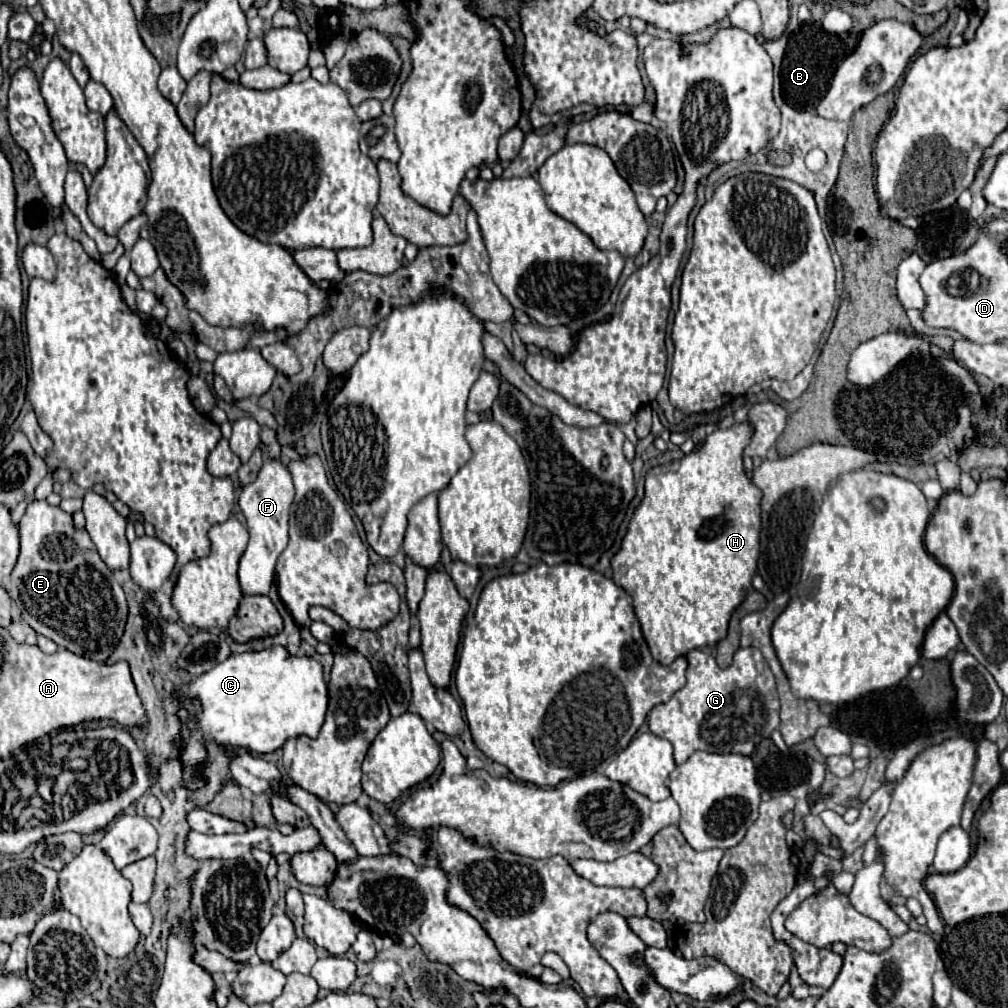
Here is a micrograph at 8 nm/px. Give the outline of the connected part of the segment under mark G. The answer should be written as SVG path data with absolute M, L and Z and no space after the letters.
M754 647L738 649L738 651L736 651L736 655L734 655L734 663L732 663L730 667L726 667L726 669L720 669L720 667L716 665L714 657L712 657L712 655L702 653L700 649L690 651L690 653L686 655L686 661L688 661L688 669L686 669L686 677L688 677L688 681L686 681L686 685L684 685L682 689L678 689L678 691L670 697L670 701L666 701L666 703L662 703L662 705L656 705L656 707L650 711L650 715L648 715L650 731L652 731L654 735L658 735L658 737L668 739L668 741L674 745L674 761L676 761L678 765L680 765L680 763L684 763L684 761L686 761L694 751L708 751L708 753L740 753L740 755L750 757L750 753L754 751L754 747L756 747L762 739L770 737L770 735L772 735L772 731L774 731L774 729L778 729L778 723L780 723L780 721L778 721L780 701L778 701L778 707L776 707L776 685L774 685L774 677L772 677L772 671L768 669L768 663L766 663L766 661L764 661L764 657L762 657L762 653L760 653L758 649L754 649Z

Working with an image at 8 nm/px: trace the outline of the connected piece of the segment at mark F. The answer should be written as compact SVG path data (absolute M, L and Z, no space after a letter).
M264 461L258 477L242 487L238 505L246 517L250 541L240 557L238 579L244 595L268 595L274 581L274 567L288 545L288 513L294 499L292 475L282 461Z

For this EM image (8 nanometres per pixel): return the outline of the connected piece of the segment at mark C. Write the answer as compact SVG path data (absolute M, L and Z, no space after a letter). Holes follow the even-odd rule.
M280 645L264 649L264 651L252 651L252 653L240 653L240 655L230 655L226 661L210 669L208 673L202 673L194 677L190 683L180 685L180 689L174 689L174 699L180 703L176 709L176 717L180 721L180 763L182 763L182 781L186 789L202 789L208 781L198 773L198 765L208 763L208 753L206 753L206 739L212 739L216 745L230 749L230 747L240 747L246 751L254 751L260 755L272 753L284 745L290 737L296 735L308 735L316 737L326 715L328 707L328 689L326 681L322 677L322 665L314 661L312 657L294 657L288 655L288 651ZM194 701L200 703L200 709L194 709ZM184 703L190 703L186 707Z

